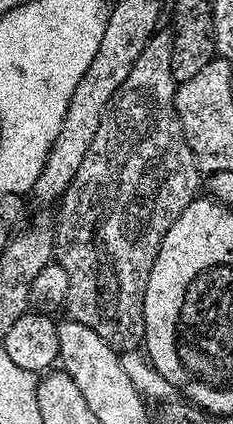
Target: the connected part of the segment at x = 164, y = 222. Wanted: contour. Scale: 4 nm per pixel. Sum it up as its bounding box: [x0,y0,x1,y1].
[53,31,201,354]

